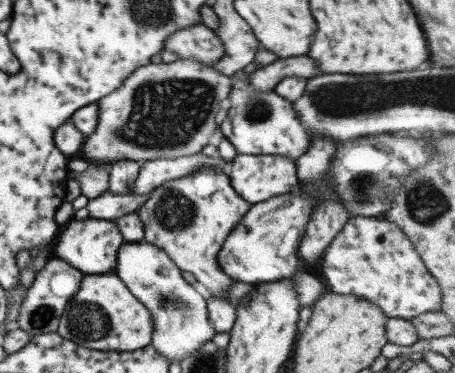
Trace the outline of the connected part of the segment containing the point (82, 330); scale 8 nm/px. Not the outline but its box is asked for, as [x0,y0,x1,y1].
[56,273,153,352]

